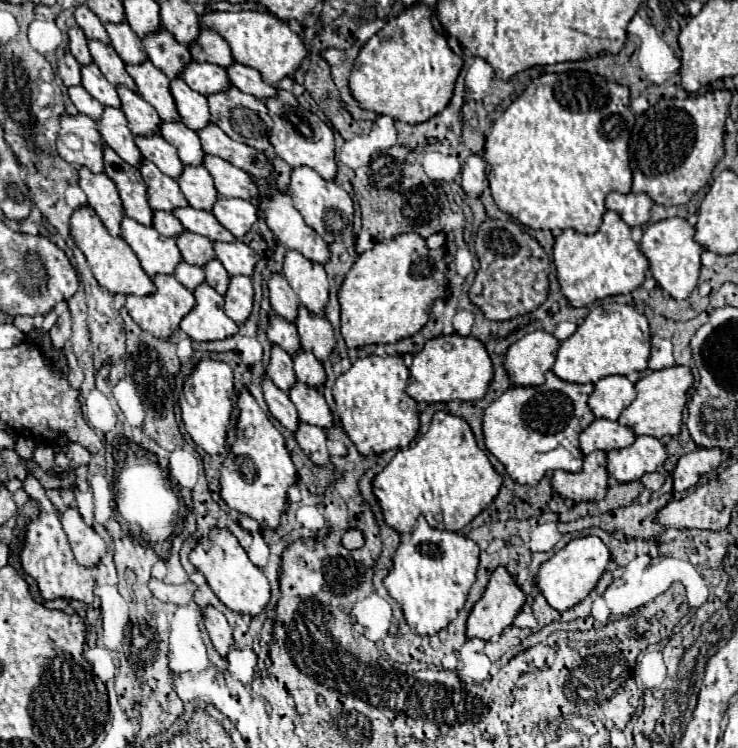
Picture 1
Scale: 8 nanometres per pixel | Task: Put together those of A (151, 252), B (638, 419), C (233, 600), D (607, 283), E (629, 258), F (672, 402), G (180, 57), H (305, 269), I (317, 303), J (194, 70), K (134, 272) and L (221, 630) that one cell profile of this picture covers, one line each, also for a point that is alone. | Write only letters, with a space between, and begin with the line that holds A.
A
B F
C
D E
G
H I
J
K
L

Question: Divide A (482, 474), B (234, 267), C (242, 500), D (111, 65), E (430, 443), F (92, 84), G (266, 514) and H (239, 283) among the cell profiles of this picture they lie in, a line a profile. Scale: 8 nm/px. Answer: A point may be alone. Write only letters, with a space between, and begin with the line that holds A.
A E
B
C G
D
F
H

